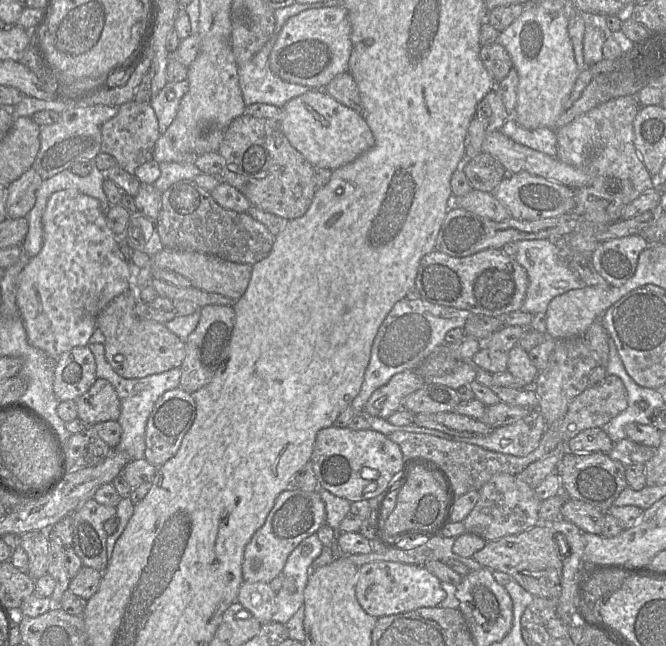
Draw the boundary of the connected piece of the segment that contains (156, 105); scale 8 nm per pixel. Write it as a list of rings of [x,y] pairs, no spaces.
[[[187,79],[176,83],[167,82],[156,96],[151,97],[149,104],[157,116],[160,134],[163,134],[174,121],[180,102],[188,89]]]

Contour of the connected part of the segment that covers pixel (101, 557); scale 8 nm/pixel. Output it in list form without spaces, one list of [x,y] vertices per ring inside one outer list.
[[[91,498],[72,513],[72,548],[83,566],[104,572],[109,559],[104,523],[116,515],[116,507],[100,504]]]

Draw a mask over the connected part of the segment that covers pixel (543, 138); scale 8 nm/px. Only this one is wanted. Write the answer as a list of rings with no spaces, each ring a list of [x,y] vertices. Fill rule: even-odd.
[[[510,117],[500,131],[513,141],[555,157],[558,152],[556,130],[551,128],[526,129]]]

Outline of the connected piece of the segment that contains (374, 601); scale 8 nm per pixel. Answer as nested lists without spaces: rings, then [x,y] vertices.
[[[390,561],[370,562],[361,566],[355,593],[364,611],[375,618],[410,612],[422,607],[437,607],[446,598],[441,581],[423,566]]]

